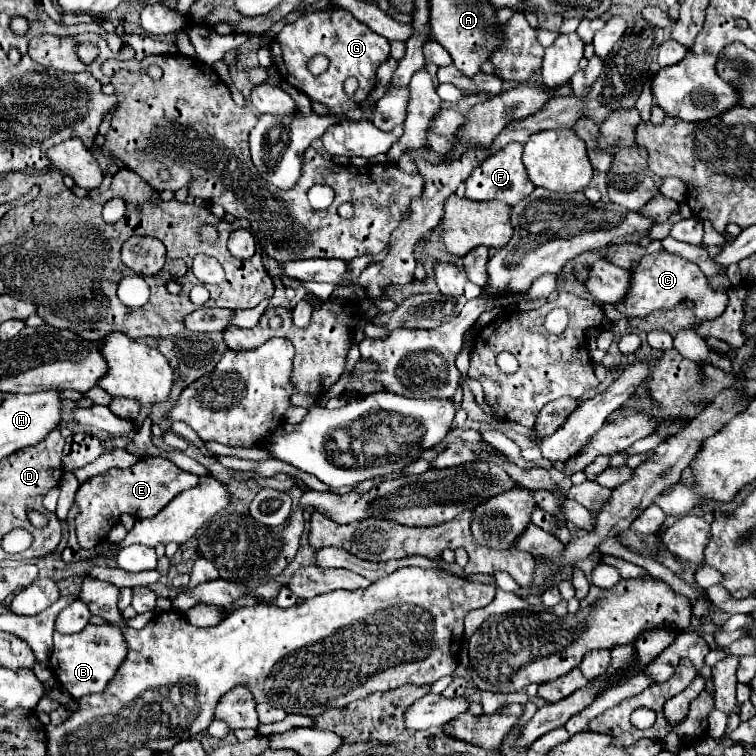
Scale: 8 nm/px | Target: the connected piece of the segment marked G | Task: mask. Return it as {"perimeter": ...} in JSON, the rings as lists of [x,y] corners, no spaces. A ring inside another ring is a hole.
{"perimeter":[[[330,7],[326,11],[308,13],[292,25],[284,25],[284,29],[272,41],[270,53],[274,65],[292,87],[302,91],[310,99],[326,103],[330,107],[330,113],[340,115],[348,109],[358,107],[358,103],[366,99],[366,95],[376,87],[376,69],[390,57],[390,41],[370,31],[364,23],[354,19],[350,11],[342,7]],[[314,55],[324,55],[330,61],[328,69],[322,75],[312,75],[308,71],[308,61]],[[348,77],[358,79],[358,91],[352,99],[344,93],[344,81]]]}

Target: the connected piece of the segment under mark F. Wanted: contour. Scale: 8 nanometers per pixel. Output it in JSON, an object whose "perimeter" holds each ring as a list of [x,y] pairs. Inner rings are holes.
{"perimeter":[[[510,143],[506,145],[500,153],[488,157],[480,167],[472,171],[472,175],[466,179],[466,197],[474,201],[490,201],[498,199],[508,205],[520,203],[524,197],[532,193],[534,185],[528,181],[526,169],[522,165],[522,145],[520,143]]]}

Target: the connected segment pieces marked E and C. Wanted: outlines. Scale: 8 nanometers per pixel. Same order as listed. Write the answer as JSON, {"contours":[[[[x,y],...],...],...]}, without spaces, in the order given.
{"contours":[[[[140,457],[132,467],[126,469],[108,469],[102,475],[96,475],[92,479],[88,479],[86,483],[80,485],[78,493],[76,493],[76,503],[78,503],[78,517],[76,517],[76,537],[78,537],[78,545],[82,549],[92,549],[96,547],[112,529],[112,525],[118,521],[120,513],[132,513],[138,519],[140,517],[154,517],[160,509],[164,509],[178,493],[191,489],[199,483],[199,477],[188,471],[182,471],[180,467],[176,467],[172,461],[164,459],[164,457]]],[[[660,251],[644,257],[636,269],[632,269],[632,285],[628,297],[616,305],[618,311],[622,311],[628,317],[646,317],[654,309],[670,309],[678,301],[690,299],[694,303],[694,312],[698,319],[712,320],[720,317],[728,305],[727,293],[714,291],[706,279],[706,275],[700,271],[698,265],[686,261],[680,255]]]]}

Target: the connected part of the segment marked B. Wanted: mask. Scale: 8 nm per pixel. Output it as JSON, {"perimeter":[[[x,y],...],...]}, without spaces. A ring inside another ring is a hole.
{"perimeter":[[[86,625],[80,633],[60,635],[54,633],[54,651],[50,657],[50,669],[60,685],[74,697],[80,699],[90,693],[102,693],[110,679],[116,675],[124,657],[128,655],[126,639],[118,625]]]}

